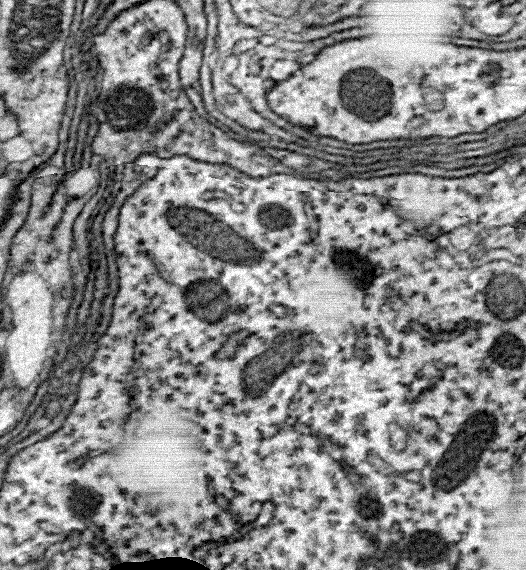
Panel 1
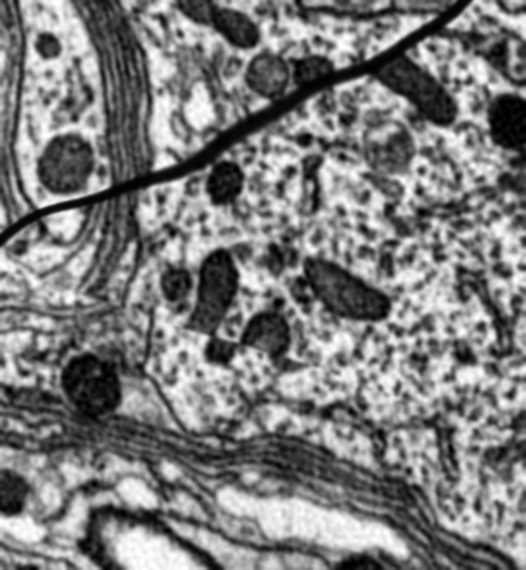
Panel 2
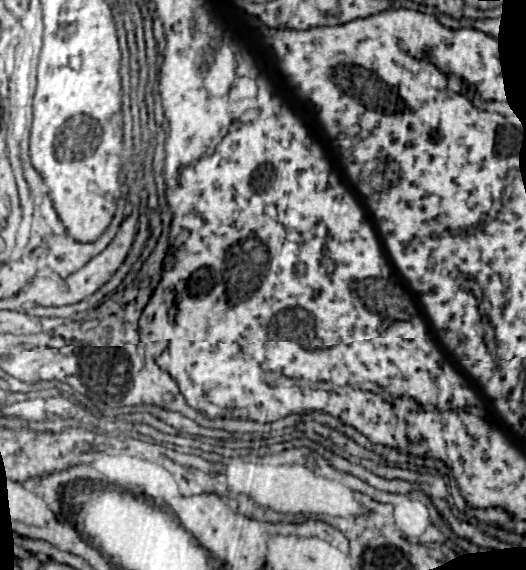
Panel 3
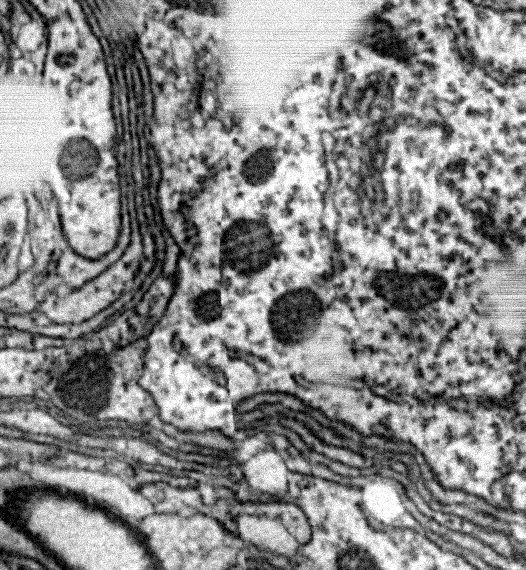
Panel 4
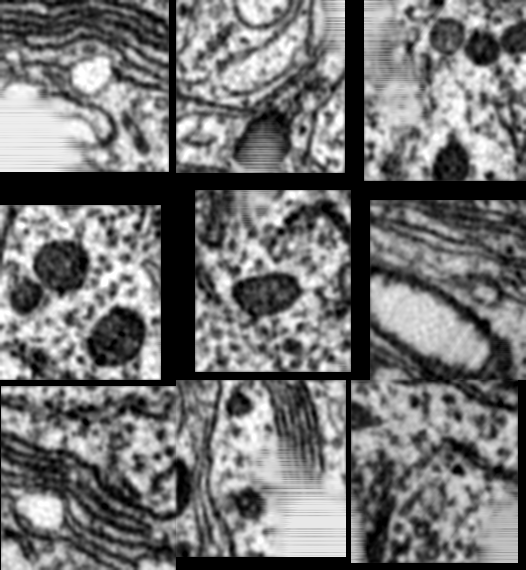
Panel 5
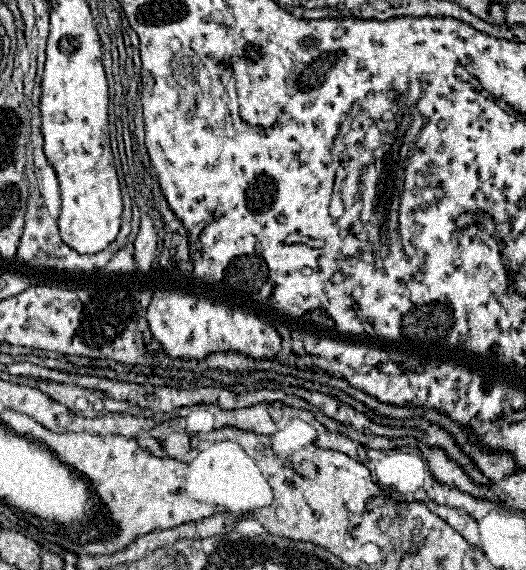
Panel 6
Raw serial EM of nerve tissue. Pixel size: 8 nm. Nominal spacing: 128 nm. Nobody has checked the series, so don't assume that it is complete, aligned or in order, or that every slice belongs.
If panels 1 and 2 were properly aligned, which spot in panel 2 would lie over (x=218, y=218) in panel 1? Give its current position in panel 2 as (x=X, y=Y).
(x=206, y=345)

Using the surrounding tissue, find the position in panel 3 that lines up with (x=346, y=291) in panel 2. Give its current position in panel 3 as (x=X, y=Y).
(x=368, y=295)

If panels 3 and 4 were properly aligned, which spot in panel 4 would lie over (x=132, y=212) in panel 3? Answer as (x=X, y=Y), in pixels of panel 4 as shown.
(x=131, y=241)

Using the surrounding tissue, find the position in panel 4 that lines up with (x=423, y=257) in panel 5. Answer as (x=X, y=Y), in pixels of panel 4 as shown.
(x=55, y=455)

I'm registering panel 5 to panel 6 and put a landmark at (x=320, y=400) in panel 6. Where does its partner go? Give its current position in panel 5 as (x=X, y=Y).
(x=134, y=20)

